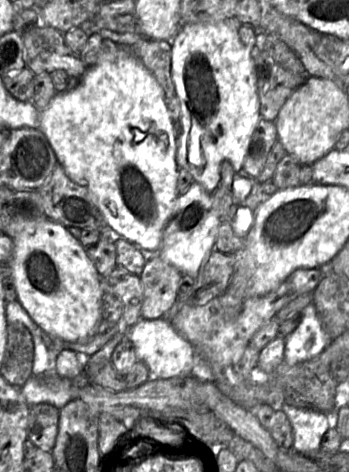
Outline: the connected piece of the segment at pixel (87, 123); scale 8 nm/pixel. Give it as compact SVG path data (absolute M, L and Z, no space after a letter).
M105 41L102 54L96 64L88 68L80 78L77 87L69 92L57 93L50 104L45 109L39 111L38 129L46 136L55 153L58 164L64 169L66 175L73 182L88 190L106 224L122 238L133 243L143 252L156 254L160 249L164 229L173 214L173 207L179 196L177 193L179 167L176 162L178 137L175 122L169 114L163 88L152 73L126 48L118 47L112 41Z

